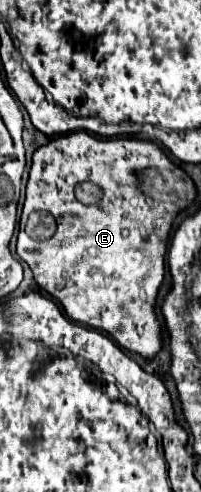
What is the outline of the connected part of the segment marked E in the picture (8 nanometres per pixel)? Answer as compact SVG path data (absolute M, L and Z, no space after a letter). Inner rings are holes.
M75 131L53 139L51 143L39 147L33 153L20 217L21 225L18 224L16 253L31 267L39 287L43 287L51 297L55 297L63 305L69 319L105 331L118 345L133 353L153 357L161 349L161 331L159 321L155 317L155 297L165 277L163 261L169 241L169 229L181 207L169 203L167 211L167 203L145 197L137 187L135 171L127 167L127 155L123 159L123 155L117 155L117 151L131 151L129 139L99 139L83 131ZM79 181L93 181L101 185L103 199L95 211L91 207L81 205L75 199L73 189ZM39 209L45 209L53 213L53 217L57 217L57 233L41 243L31 241L23 233L23 223L27 215Z

